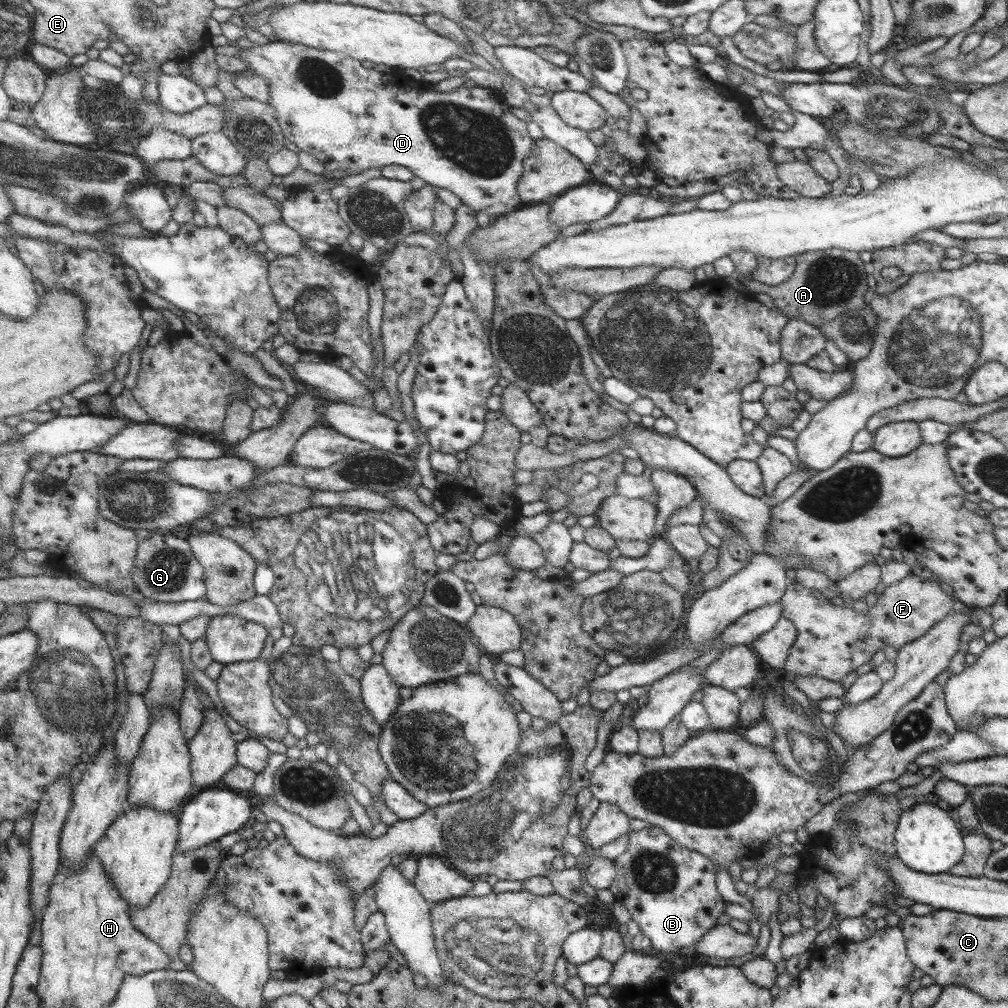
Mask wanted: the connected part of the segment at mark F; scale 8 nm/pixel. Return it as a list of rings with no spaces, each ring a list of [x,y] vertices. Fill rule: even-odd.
[[[911,572],[897,584],[887,586],[874,606],[863,614],[853,608],[833,604],[816,588],[805,587],[797,581],[790,583],[781,598],[781,609],[782,617],[790,619],[797,627],[797,640],[786,662],[787,677],[816,676],[841,684],[842,679],[850,678],[850,673],[859,666],[872,663],[874,654],[883,650],[886,644],[900,651],[902,646],[924,636],[952,610],[952,596],[942,589],[933,579],[923,579]]]

